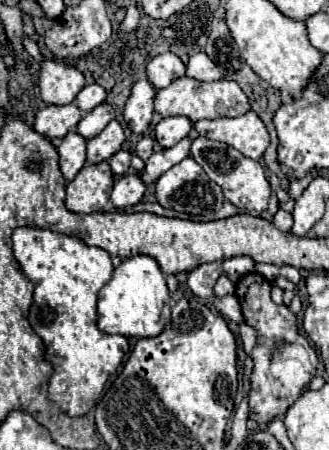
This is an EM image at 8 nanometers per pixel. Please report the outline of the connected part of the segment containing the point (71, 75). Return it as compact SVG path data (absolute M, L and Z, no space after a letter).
M28 38L24 40L26 50L32 54L34 60L40 62L42 70L40 70L40 96L46 104L56 104L56 106L64 106L74 102L76 94L84 88L84 74L82 70L56 62L56 60L48 60L40 54L38 46L34 42L30 42Z

